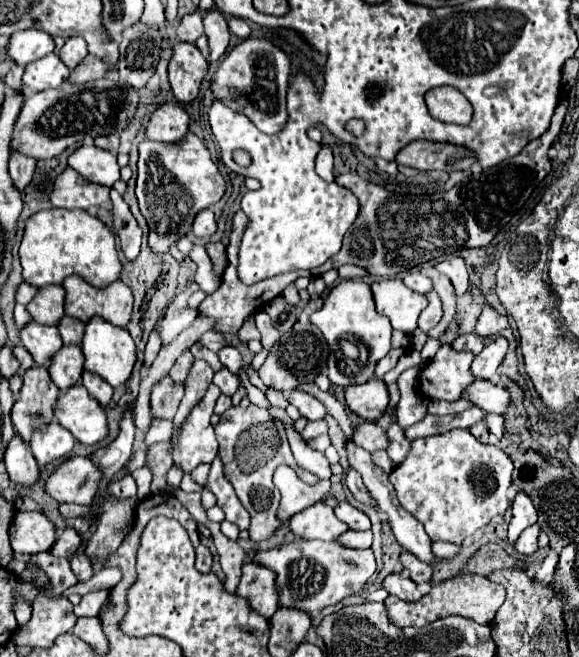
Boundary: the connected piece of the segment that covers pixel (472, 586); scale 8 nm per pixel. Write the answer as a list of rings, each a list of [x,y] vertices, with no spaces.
[[[472,572],[472,574],[460,574],[452,580],[446,580],[446,582],[432,586],[430,594],[426,594],[418,602],[404,602],[396,596],[388,596],[384,600],[384,606],[386,606],[390,622],[396,624],[398,628],[406,628],[406,626],[422,628],[422,626],[432,624],[438,618],[446,618],[446,616],[454,616],[454,614],[470,618],[478,624],[490,624],[494,620],[496,612],[500,610],[500,606],[504,604],[504,598],[506,598],[506,592],[500,584],[494,584],[488,578]]]

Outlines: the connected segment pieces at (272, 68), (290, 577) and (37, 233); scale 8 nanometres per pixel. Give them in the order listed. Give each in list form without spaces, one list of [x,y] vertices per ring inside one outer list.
[[[246,38],[222,60],[216,70],[210,90],[216,98],[224,100],[230,108],[246,114],[258,130],[266,134],[276,134],[284,128],[286,114],[286,88],[290,76],[290,60],[266,38]]]
[[[294,540],[278,548],[260,550],[252,562],[270,568],[276,574],[276,588],[280,592],[280,608],[296,608],[304,612],[334,606],[340,600],[360,592],[364,582],[376,572],[372,550],[352,550],[336,542],[322,540]]]
[[[50,208],[30,216],[26,222],[24,240],[20,244],[20,260],[24,268],[24,280],[36,288],[50,284],[60,286],[70,274],[80,274],[94,288],[106,288],[116,282],[122,272],[114,234],[86,210]]]

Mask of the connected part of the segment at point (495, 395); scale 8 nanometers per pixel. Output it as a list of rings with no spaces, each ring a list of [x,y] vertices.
[[[474,380],[464,390],[462,398],[470,400],[474,406],[482,408],[484,412],[496,412],[496,414],[504,414],[504,410],[510,404],[510,394],[504,388],[490,384],[488,380]]]

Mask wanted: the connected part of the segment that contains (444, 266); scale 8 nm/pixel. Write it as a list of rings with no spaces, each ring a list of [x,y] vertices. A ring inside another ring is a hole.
[[[454,256],[450,260],[436,264],[436,270],[446,274],[452,280],[452,284],[456,288],[456,296],[462,296],[468,290],[468,270],[466,270],[466,264],[460,256]]]

